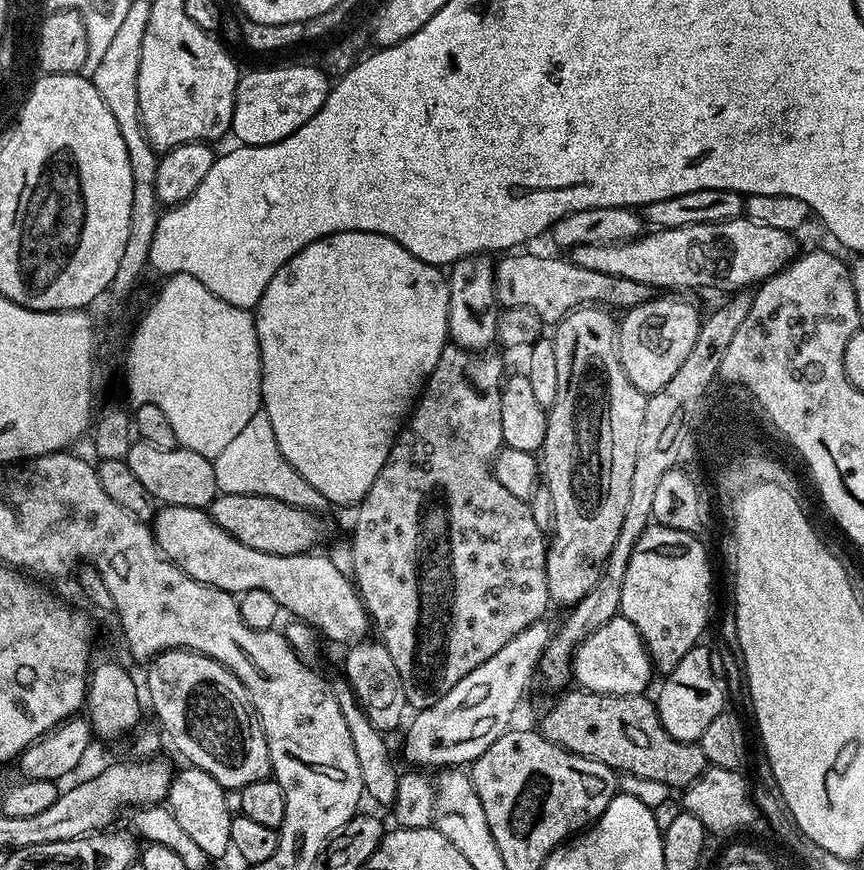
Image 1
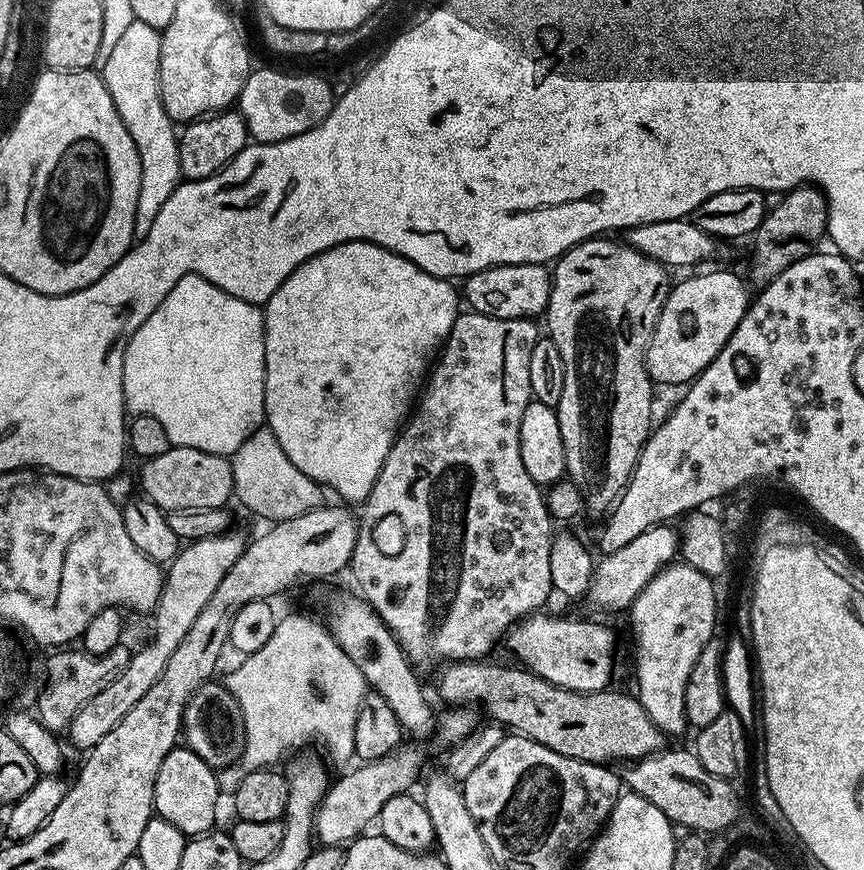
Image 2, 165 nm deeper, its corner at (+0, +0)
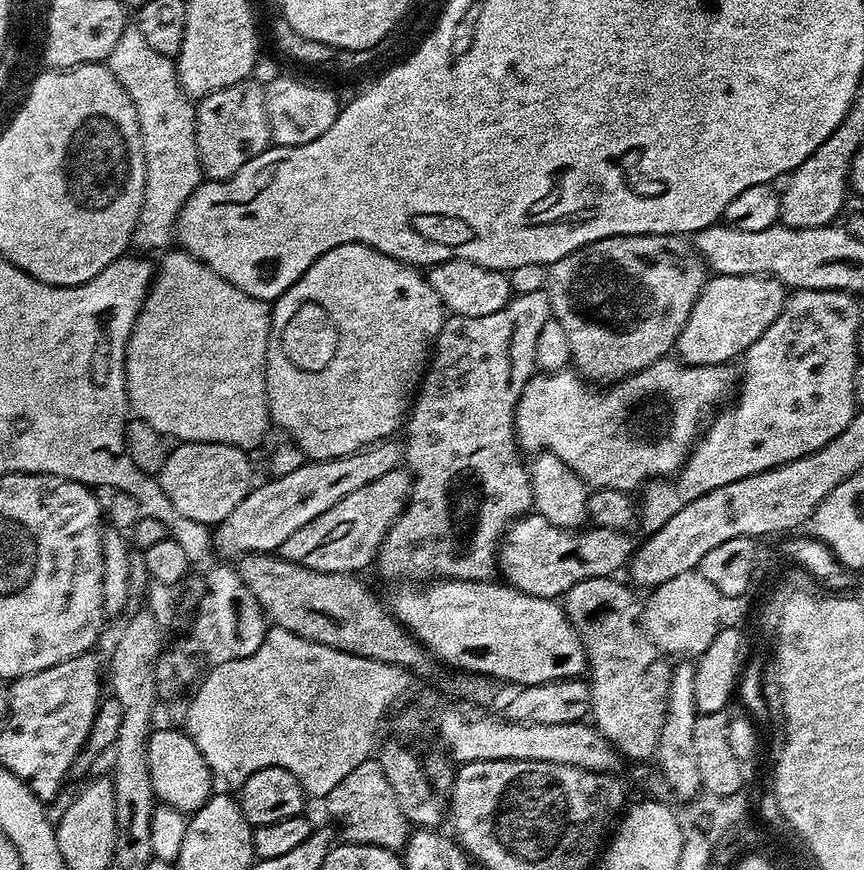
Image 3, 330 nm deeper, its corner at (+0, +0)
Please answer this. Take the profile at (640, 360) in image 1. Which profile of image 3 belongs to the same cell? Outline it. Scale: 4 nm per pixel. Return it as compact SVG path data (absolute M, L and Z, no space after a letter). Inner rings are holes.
M713 275L706 283L700 296L690 310L690 318L686 318L686 326L682 326L680 336L676 340L675 351L685 364L694 366L710 366L711 364L727 364L735 361L762 334L766 334L766 326L778 318L788 294L782 283L768 276L752 275Z

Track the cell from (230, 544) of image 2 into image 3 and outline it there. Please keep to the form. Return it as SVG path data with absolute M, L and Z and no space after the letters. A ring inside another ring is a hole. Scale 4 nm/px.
M396 438L379 440L376 444L369 444L366 448L361 448L359 452L349 456L339 456L333 460L308 460L298 469L284 475L277 475L269 478L265 484L257 483L252 491L234 506L232 513L214 528L214 544L221 553L236 552L235 554L272 554L294 534L294 530L302 530L306 522L318 518L318 514L326 514L334 502L342 502L346 494L354 494L354 490L359 490L370 482L375 482L377 478L382 478L382 474L390 474L390 470L401 467L404 458L404 449L401 441Z

